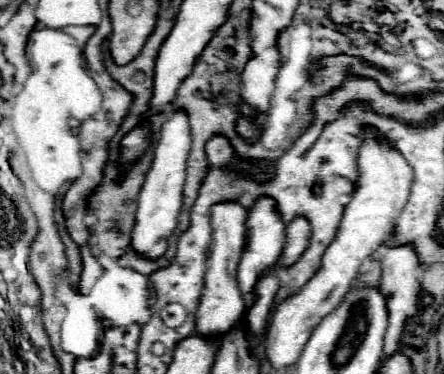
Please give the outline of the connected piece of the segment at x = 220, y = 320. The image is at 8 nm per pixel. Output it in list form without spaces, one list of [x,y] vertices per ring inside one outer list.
[[[225,200],[211,206],[211,252],[207,258],[207,270],[205,270],[205,286],[197,310],[197,334],[201,336],[219,336],[223,338],[239,320],[245,310],[243,296],[239,294],[237,286],[237,264],[245,246],[245,220],[247,210],[237,200]]]

